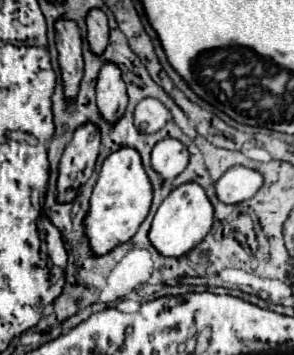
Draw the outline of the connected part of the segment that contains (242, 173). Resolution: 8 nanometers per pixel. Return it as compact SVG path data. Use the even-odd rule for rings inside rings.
M234 166L224 172L216 182L216 196L224 204L238 204L250 200L262 186L260 172L254 172L246 166Z

